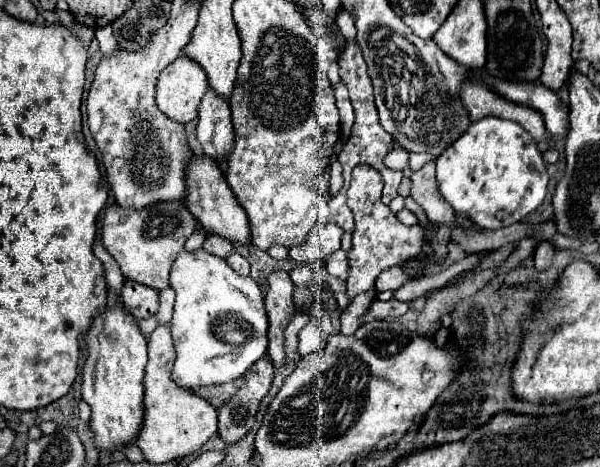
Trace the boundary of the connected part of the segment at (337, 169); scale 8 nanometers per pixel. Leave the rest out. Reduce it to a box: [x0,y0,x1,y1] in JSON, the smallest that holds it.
[330,160,342,194]

